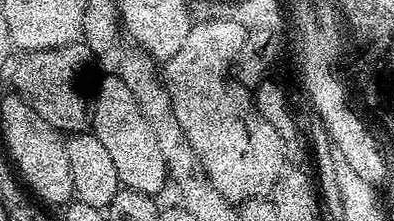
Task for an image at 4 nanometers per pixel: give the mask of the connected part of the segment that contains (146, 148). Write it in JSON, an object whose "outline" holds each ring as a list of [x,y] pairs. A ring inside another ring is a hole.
{"outline":[[[111,74],[111,76],[107,76],[103,81],[99,84],[99,89],[95,92],[95,100],[93,96],[93,103],[89,108],[89,124],[93,129],[95,136],[97,138],[101,138],[101,142],[105,145],[105,151],[109,153],[109,158],[113,158],[113,167],[116,168],[117,174],[119,175],[119,183],[124,188],[132,188],[133,190],[137,190],[138,192],[143,192],[146,196],[154,196],[158,197],[160,195],[159,191],[163,188],[163,180],[164,177],[160,175],[158,176],[155,173],[155,160],[157,164],[157,149],[155,146],[155,135],[151,132],[151,127],[149,126],[149,122],[145,122],[145,118],[141,114],[141,106],[137,106],[137,98],[133,98],[133,90],[129,90],[129,86],[125,86],[125,82],[121,77],[117,74]]]}

